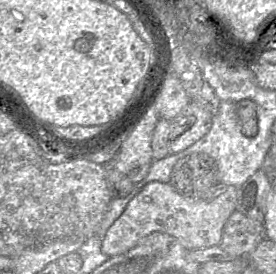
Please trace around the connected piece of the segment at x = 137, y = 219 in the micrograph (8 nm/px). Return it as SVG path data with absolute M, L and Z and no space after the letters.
M149 182L109 227L101 239L102 252L108 257L123 254L153 232L175 237L187 250L219 246L224 225L236 210L237 190L233 185L217 183L202 196L190 198L178 193L169 183Z

